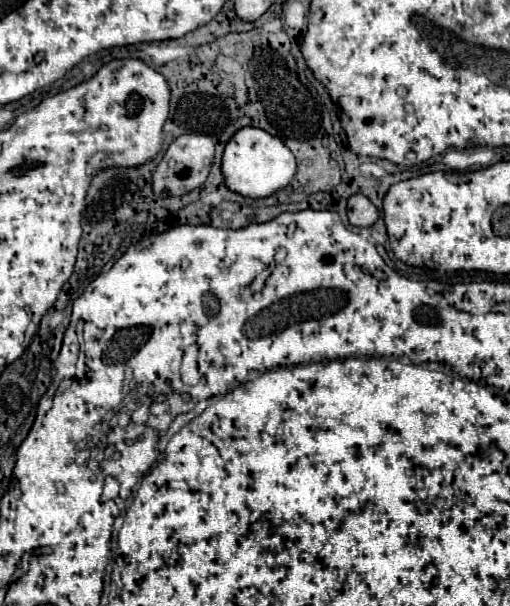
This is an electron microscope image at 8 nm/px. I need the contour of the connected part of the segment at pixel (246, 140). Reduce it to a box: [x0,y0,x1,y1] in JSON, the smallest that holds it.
[221,128,295,200]

